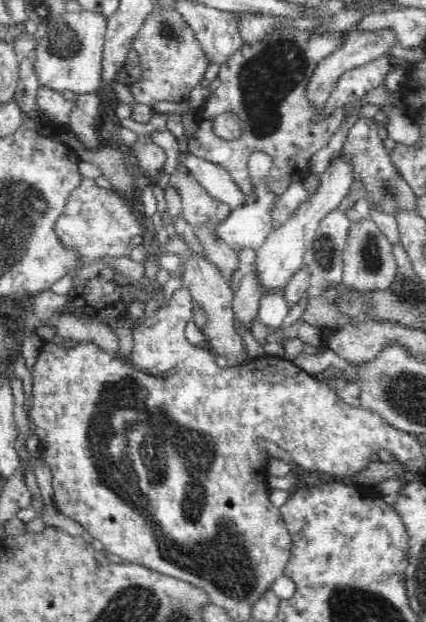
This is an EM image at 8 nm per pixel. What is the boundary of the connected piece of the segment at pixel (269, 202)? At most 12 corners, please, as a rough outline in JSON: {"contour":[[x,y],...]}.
{"contour":[[249,158],[253,192],[215,232],[233,250],[259,247],[275,228],[278,196],[266,180],[272,159]]}

